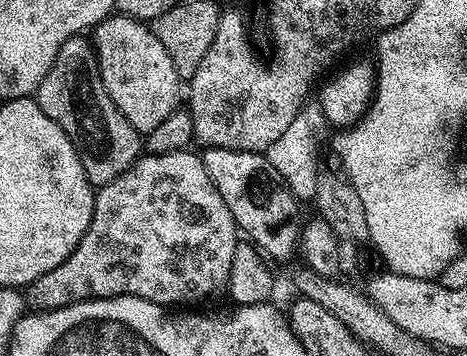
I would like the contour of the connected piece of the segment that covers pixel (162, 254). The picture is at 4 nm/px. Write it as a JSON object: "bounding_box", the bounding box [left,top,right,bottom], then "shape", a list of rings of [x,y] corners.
{"bounding_box":[26,149,238,312],"shape":[[[192,149],[166,153],[165,155],[141,154],[140,158],[132,164],[126,173],[114,177],[114,181],[107,183],[105,187],[96,191],[96,200],[94,201],[94,213],[88,226],[88,232],[82,237],[80,244],[66,257],[58,269],[50,269],[50,273],[42,273],[38,281],[29,283],[26,288],[26,303],[29,308],[37,312],[53,311],[59,307],[65,307],[71,303],[81,303],[87,299],[109,299],[119,295],[133,295],[142,297],[151,303],[161,305],[176,305],[172,303],[200,303],[207,295],[216,295],[225,290],[230,281],[230,265],[234,261],[234,249],[238,242],[238,228],[230,209],[226,209],[226,201],[222,201],[222,193],[214,189],[214,181],[210,181],[210,173],[206,173],[206,165],[199,154],[195,155]]]}

